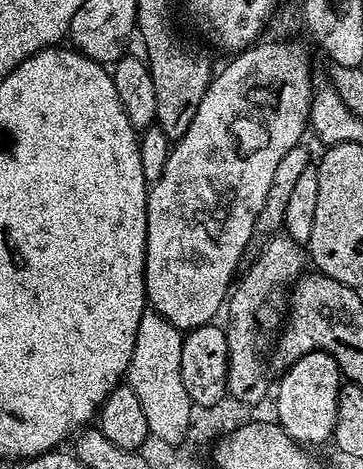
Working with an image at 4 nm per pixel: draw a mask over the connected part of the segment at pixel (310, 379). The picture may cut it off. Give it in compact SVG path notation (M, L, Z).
M312 351L284 368L282 375L285 376L277 387L276 422L295 442L306 448L328 444L333 437L339 393L343 386L341 366L325 351Z

